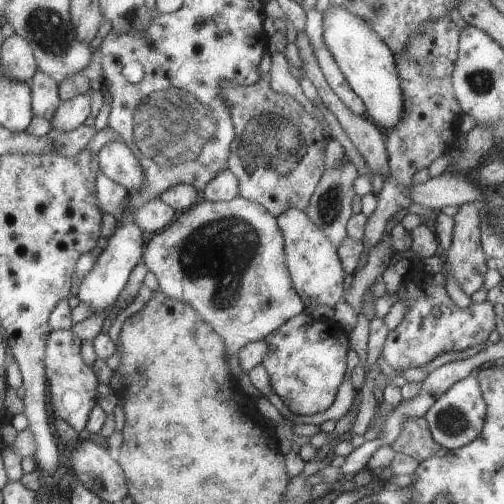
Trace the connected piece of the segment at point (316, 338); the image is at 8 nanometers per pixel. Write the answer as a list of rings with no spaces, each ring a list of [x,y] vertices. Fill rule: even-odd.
[[[301,311],[263,339],[267,352],[260,363],[267,371],[272,391],[287,410],[300,416],[327,410],[345,374],[345,356],[350,349],[347,332],[333,320],[315,320]]]

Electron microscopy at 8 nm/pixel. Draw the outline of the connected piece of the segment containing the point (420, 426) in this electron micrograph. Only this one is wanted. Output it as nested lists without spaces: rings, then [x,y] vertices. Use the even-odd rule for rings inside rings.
[[[423,416],[403,420],[399,436],[391,442],[390,446],[396,453],[411,456],[417,462],[432,456],[443,458],[448,451],[433,440]]]

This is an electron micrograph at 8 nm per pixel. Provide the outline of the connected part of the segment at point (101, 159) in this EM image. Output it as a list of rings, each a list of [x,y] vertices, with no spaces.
[[[121,139],[107,142],[96,155],[99,169],[107,178],[124,186],[126,190],[141,186],[141,166]]]

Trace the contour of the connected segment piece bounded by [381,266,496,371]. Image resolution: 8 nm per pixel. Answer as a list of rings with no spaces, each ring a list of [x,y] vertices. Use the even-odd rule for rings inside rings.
[[[413,268],[419,272],[413,272],[413,277],[406,280],[404,277],[399,282],[397,288],[397,301],[405,306],[405,313],[401,322],[387,333],[387,340],[384,342],[381,358],[393,370],[405,370],[414,366],[426,365],[436,356],[443,354],[443,352],[458,352],[463,353],[464,350],[476,344],[487,343],[487,336],[495,329],[495,313],[493,313],[493,305],[489,301],[482,301],[480,303],[471,303],[468,305],[458,305],[452,302],[451,298],[445,291],[444,286],[435,284],[433,276],[428,274],[425,276],[421,272],[421,268]]]

